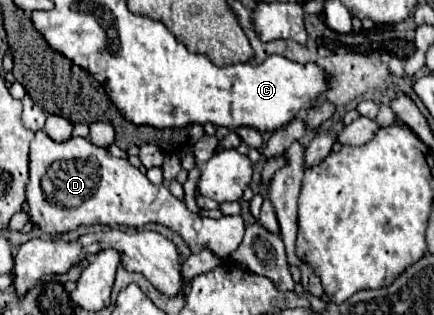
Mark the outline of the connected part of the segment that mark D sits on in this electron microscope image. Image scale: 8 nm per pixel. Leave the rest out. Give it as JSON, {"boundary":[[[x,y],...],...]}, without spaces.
{"boundary":[[[36,132],[36,138],[30,146],[30,182],[26,186],[26,202],[28,202],[28,218],[34,226],[38,226],[44,234],[58,236],[70,230],[76,230],[78,226],[132,226],[138,228],[138,224],[158,222],[174,232],[178,232],[190,246],[192,252],[200,252],[202,248],[210,248],[220,258],[228,258],[242,242],[244,238],[244,220],[242,216],[222,216],[218,220],[214,218],[202,218],[194,212],[190,212],[184,202],[180,202],[176,196],[170,194],[166,186],[154,186],[138,168],[134,168],[128,160],[112,156],[106,148],[92,146],[86,138],[70,138],[66,142],[54,142],[44,132]]]}

